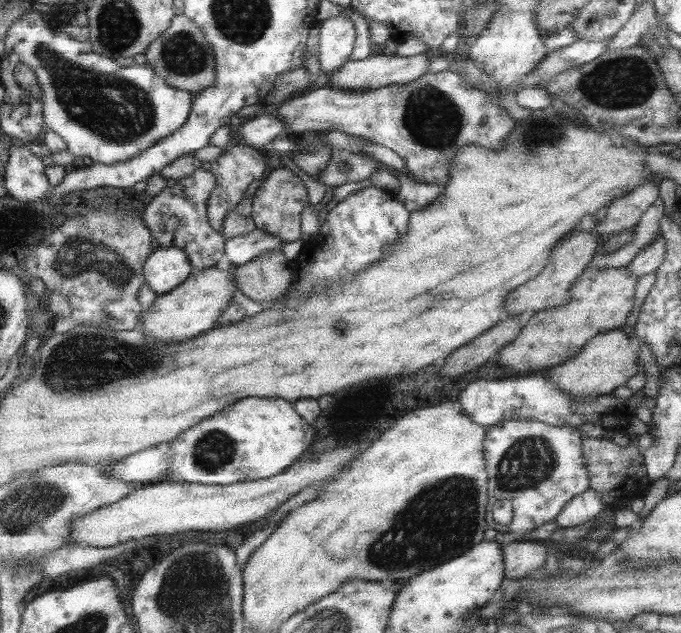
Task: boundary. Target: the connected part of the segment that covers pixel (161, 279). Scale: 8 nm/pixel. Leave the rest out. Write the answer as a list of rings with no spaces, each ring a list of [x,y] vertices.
[[[178,247],[155,249],[145,266],[147,283],[159,295],[178,289],[196,271],[186,250]]]

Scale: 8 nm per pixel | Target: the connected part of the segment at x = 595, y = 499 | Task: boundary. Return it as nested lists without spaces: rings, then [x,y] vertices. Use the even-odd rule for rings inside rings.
[[[592,489],[584,491],[582,494],[575,496],[569,500],[562,511],[556,515],[556,524],[559,528],[572,528],[572,526],[580,526],[588,520],[593,520],[604,509],[602,502],[602,494]]]

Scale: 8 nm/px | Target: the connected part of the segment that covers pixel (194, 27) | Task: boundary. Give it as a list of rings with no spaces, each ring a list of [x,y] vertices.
[[[185,13],[179,14],[158,40],[154,41],[146,54],[146,63],[156,70],[173,88],[188,90],[194,94],[212,89],[219,80],[219,64],[212,43],[198,23]]]

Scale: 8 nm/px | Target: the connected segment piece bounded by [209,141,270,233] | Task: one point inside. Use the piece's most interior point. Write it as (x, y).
(237, 169)

